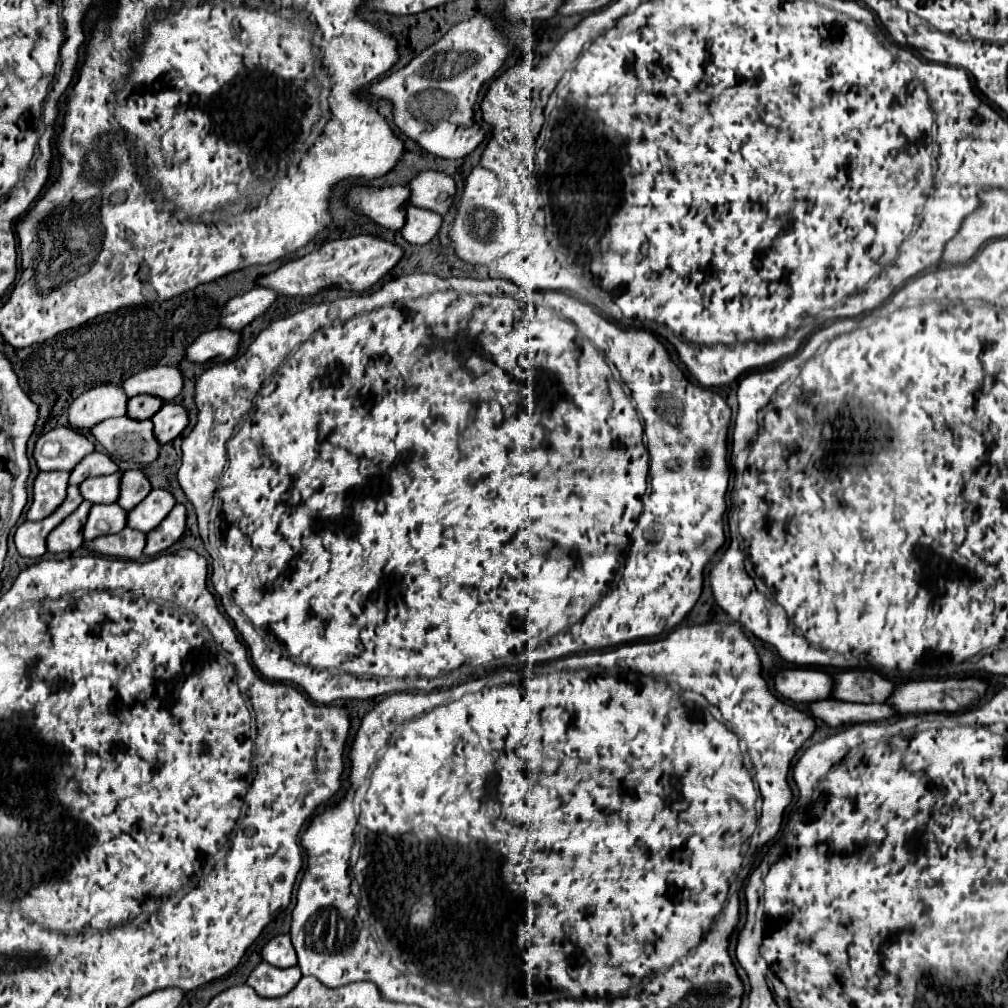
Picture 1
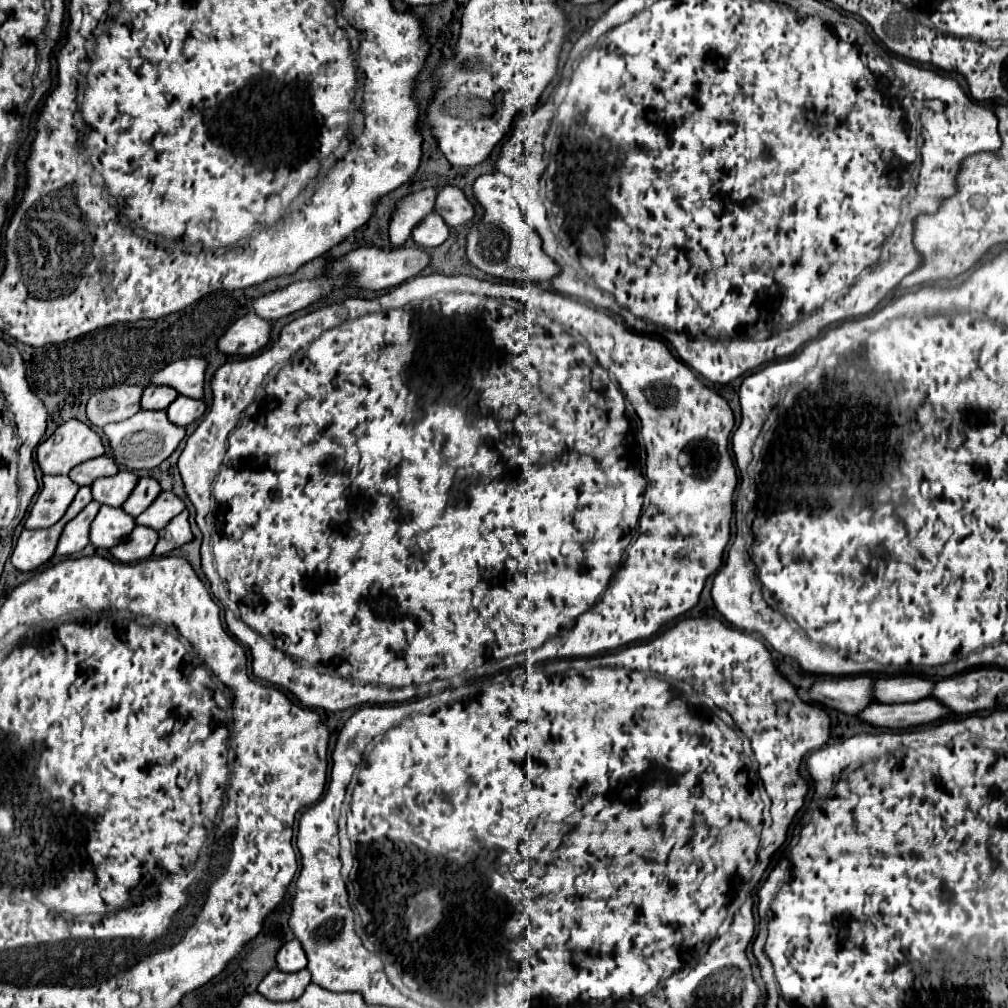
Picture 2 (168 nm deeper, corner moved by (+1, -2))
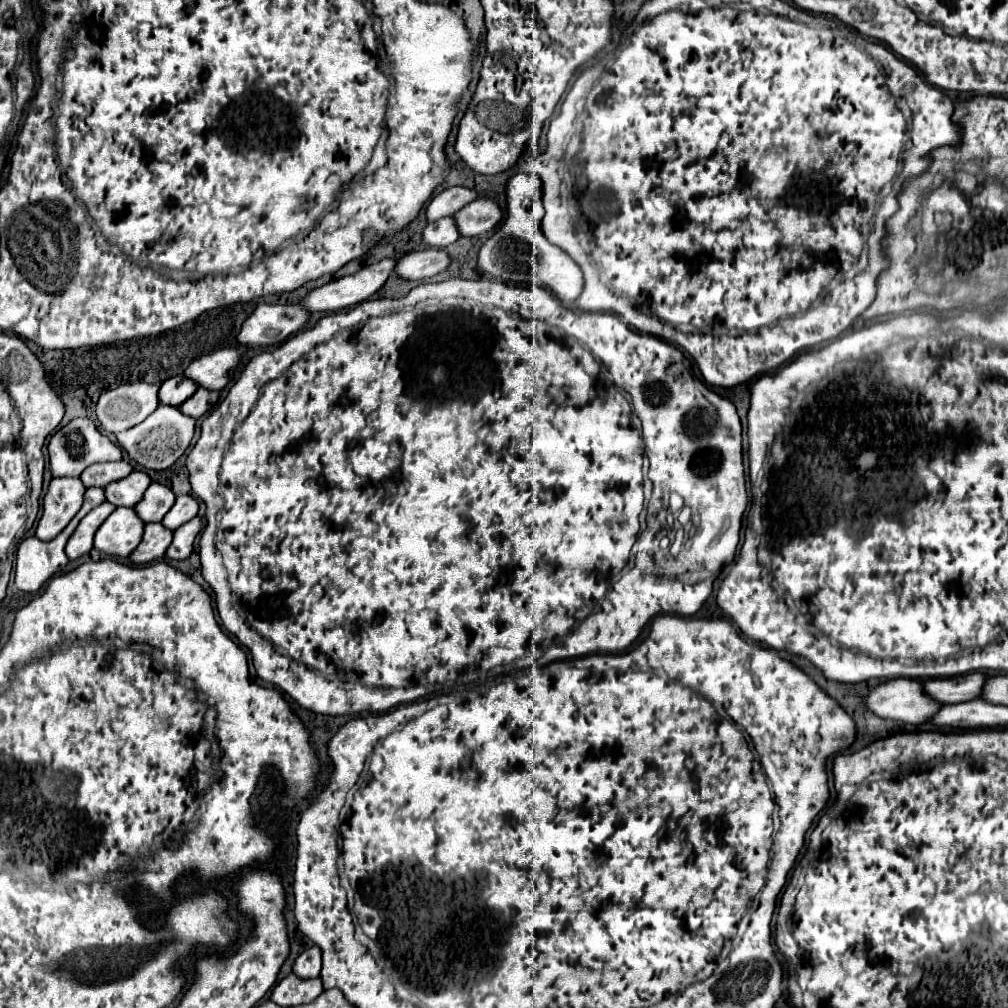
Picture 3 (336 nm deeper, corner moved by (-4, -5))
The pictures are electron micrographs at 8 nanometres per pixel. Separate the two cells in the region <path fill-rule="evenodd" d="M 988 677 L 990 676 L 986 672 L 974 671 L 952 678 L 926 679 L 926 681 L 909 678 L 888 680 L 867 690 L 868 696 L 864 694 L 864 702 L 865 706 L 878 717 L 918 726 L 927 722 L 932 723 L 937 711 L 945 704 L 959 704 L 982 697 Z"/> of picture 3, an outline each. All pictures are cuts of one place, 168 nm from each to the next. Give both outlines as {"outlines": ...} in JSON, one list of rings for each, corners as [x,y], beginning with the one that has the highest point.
{"outlines":[[[[974,671],[952,678],[926,679],[923,685],[925,692],[942,705],[959,704],[982,697],[988,677],[986,672]]],[[[898,678],[888,680],[867,690],[864,694],[865,706],[877,714],[878,717],[889,719],[892,721],[900,721],[902,723],[913,724],[915,726],[932,723],[932,719],[936,716],[937,711],[943,708],[941,702],[931,698],[924,690],[923,681],[910,680],[909,678]]]]}

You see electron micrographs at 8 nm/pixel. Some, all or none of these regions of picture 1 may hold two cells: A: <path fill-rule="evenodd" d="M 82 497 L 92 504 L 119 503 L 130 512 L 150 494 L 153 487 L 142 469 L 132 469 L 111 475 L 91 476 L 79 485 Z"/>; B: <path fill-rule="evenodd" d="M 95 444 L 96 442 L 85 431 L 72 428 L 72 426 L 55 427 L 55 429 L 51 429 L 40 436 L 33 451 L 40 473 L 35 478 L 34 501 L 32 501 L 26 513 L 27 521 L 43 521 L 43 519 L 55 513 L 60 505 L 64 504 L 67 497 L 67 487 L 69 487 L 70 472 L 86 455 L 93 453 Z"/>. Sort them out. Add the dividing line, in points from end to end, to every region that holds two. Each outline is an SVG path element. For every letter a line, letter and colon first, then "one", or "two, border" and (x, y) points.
A: two, border (122, 472), (119, 487), (117, 501)
B: two, border (40, 472), (49, 470), (67, 470), (69, 472)

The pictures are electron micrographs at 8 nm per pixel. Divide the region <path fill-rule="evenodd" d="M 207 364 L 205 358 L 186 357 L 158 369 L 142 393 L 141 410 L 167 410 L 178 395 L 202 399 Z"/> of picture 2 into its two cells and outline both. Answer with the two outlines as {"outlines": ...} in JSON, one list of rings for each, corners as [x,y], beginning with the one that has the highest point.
{"outlines":[[[[186,357],[158,369],[149,386],[166,386],[191,399],[202,399],[208,362],[201,357]]],[[[148,386],[144,389],[140,399],[141,410],[167,410],[167,407],[175,401],[176,397],[178,397],[177,391],[172,390],[172,388]]]]}

